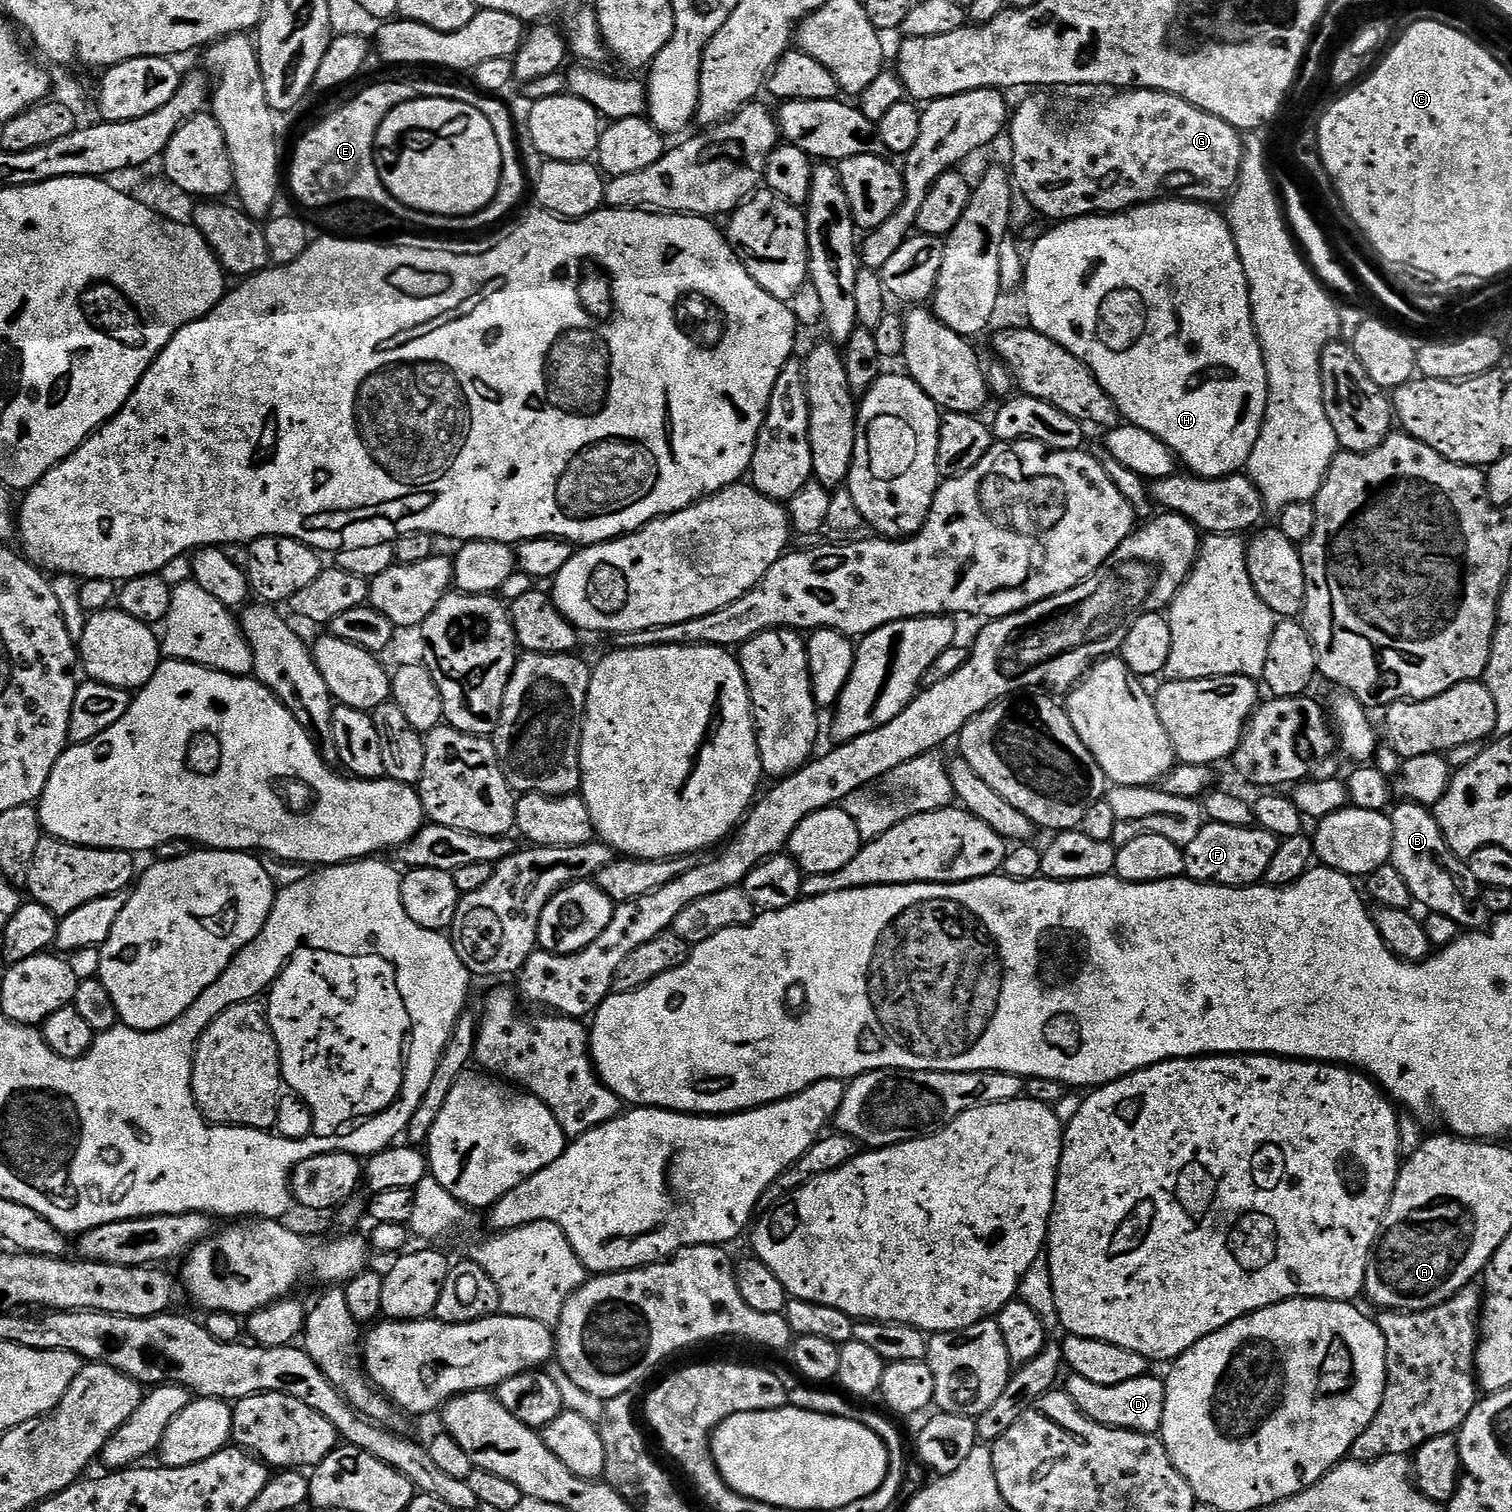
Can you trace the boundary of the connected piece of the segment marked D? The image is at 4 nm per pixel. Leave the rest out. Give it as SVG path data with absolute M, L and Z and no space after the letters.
M1075 1374L1069 1375L1066 1391L1068 1397L1094 1422L1111 1428L1125 1428L1131 1432L1159 1433L1160 1423L1164 1417L1164 1380L1149 1374L1122 1382L1118 1386L1098 1386Z

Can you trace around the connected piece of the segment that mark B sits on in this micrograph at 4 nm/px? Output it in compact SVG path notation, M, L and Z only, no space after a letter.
M1404 800L1398 804L1390 814L1394 826L1394 846L1390 862L1410 887L1413 901L1417 905L1422 904L1429 913L1450 918L1463 929L1485 929L1492 913L1485 906L1483 885L1477 882L1467 861L1450 850L1435 815L1423 805L1412 801Z

